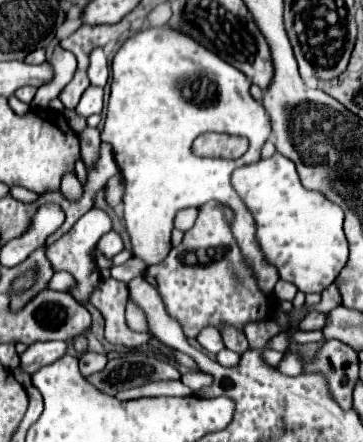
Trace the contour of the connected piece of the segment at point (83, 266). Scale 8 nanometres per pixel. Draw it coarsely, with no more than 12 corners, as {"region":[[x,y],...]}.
{"region":[[101,208],[83,214],[47,248],[53,270],[77,280],[71,294],[85,302],[101,274],[89,252],[113,230]]}

